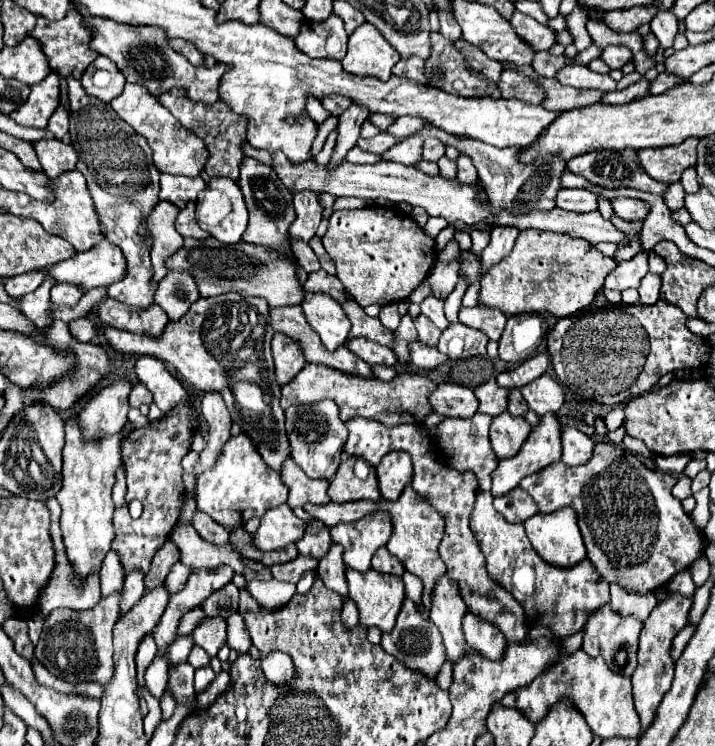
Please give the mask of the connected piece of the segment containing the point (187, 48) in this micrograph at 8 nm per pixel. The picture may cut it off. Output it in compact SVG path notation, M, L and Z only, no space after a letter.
M170 40L168 44L174 48L174 52L182 54L190 64L194 64L194 66L202 66L204 56L202 56L200 50L196 50L196 46L192 46L190 42L184 42L184 40Z

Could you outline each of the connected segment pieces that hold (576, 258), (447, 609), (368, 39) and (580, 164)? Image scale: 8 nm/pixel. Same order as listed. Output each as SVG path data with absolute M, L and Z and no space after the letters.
M522 230L512 254L504 258L500 264L492 266L488 270L488 276L482 278L482 290L480 290L480 304L496 306L504 314L520 314L520 312L550 312L558 318L572 316L580 310L584 310L596 296L596 292L602 288L606 274L610 274L616 268L614 258L604 256L596 246L588 244L584 238L574 238L570 234L556 234L556 232L544 232L544 230Z
M440 578L432 590L432 610L430 618L442 632L446 660L456 664L460 658L468 654L478 654L472 646L466 644L462 632L462 618L466 616L468 608L464 606L460 594L456 594L456 584L450 578Z
M358 26L348 40L348 54L342 58L346 72L356 76L374 76L388 80L392 66L400 60L400 54L384 40L376 26Z
M626 148L626 150L598 150L598 152L590 152L590 154L582 154L580 158L572 158L572 162L568 162L568 170L586 178L588 182L606 188L606 190L616 190L616 188L634 188L640 192L650 192L650 194L658 194L664 196L664 192L668 190L670 184L658 182L654 178L650 178L644 168L640 166L638 158L636 158L636 150Z

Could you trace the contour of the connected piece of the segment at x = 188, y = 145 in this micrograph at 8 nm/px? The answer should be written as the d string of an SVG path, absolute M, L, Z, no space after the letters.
M126 84L122 94L116 96L110 102L110 106L126 124L130 124L138 134L142 134L148 140L154 154L154 164L160 172L182 174L190 178L196 178L202 172L206 162L204 142L200 142L200 138L196 138L196 134L192 134L188 128L180 126L180 122L170 114L170 110L164 108L156 96L148 94L144 86Z

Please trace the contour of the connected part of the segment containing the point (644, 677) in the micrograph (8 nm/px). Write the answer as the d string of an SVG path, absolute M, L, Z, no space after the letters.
M670 594L644 620L644 630L640 632L638 644L638 665L632 676L634 706L636 706L636 712L640 714L642 730L646 730L646 726L652 724L658 704L674 680L674 660L670 656L670 648L672 648L674 636L688 624L690 608L692 608L692 598L686 598L682 594Z

